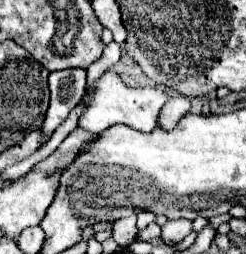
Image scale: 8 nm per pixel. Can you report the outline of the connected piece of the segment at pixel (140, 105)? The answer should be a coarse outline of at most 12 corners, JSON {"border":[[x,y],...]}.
{"border":[[112,70],[86,90],[78,128],[112,124],[148,132],[168,100],[162,88],[130,88]]}

